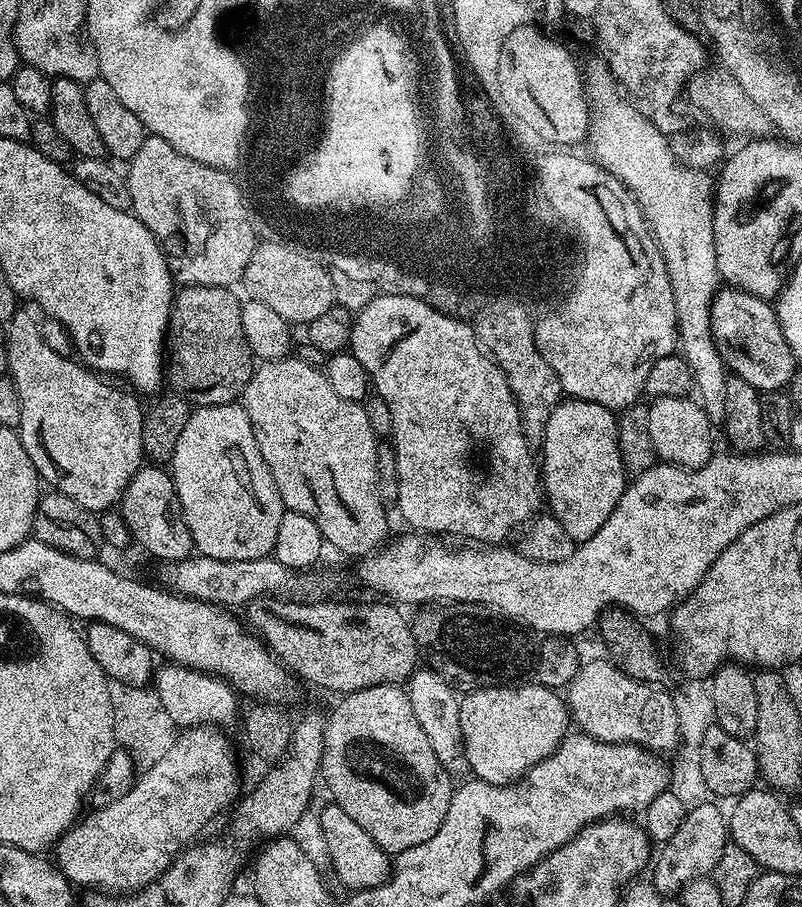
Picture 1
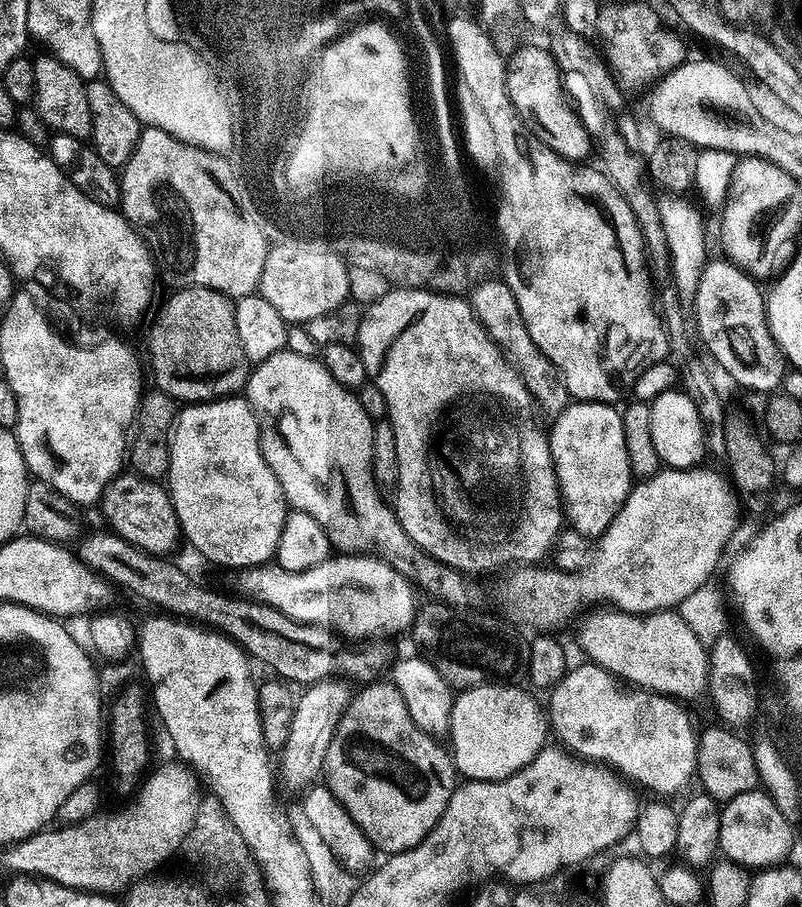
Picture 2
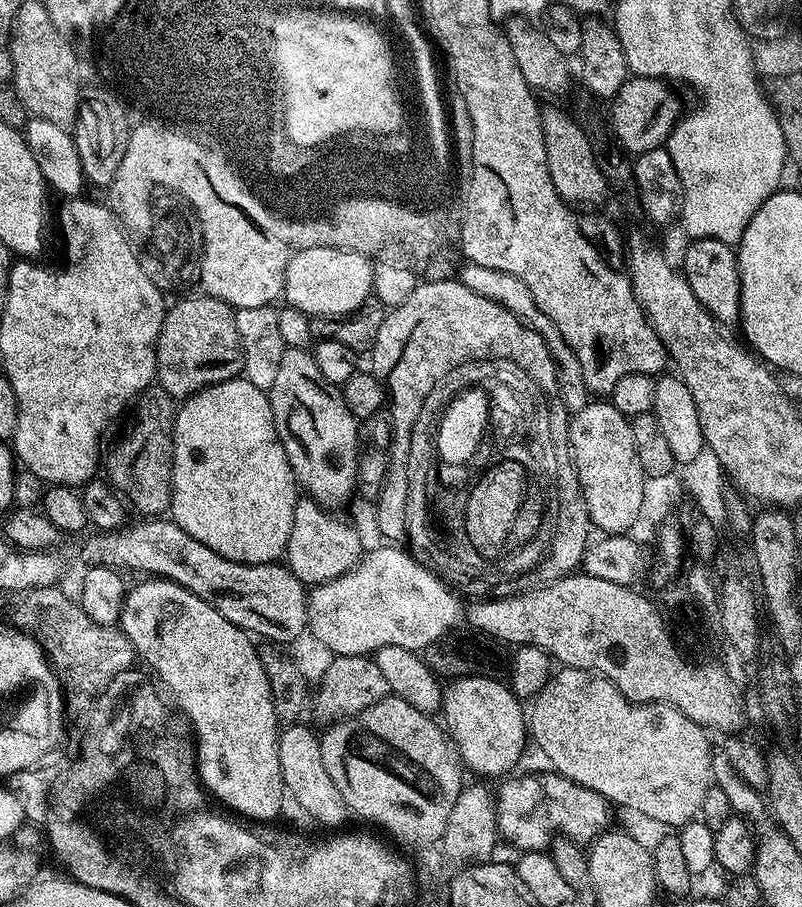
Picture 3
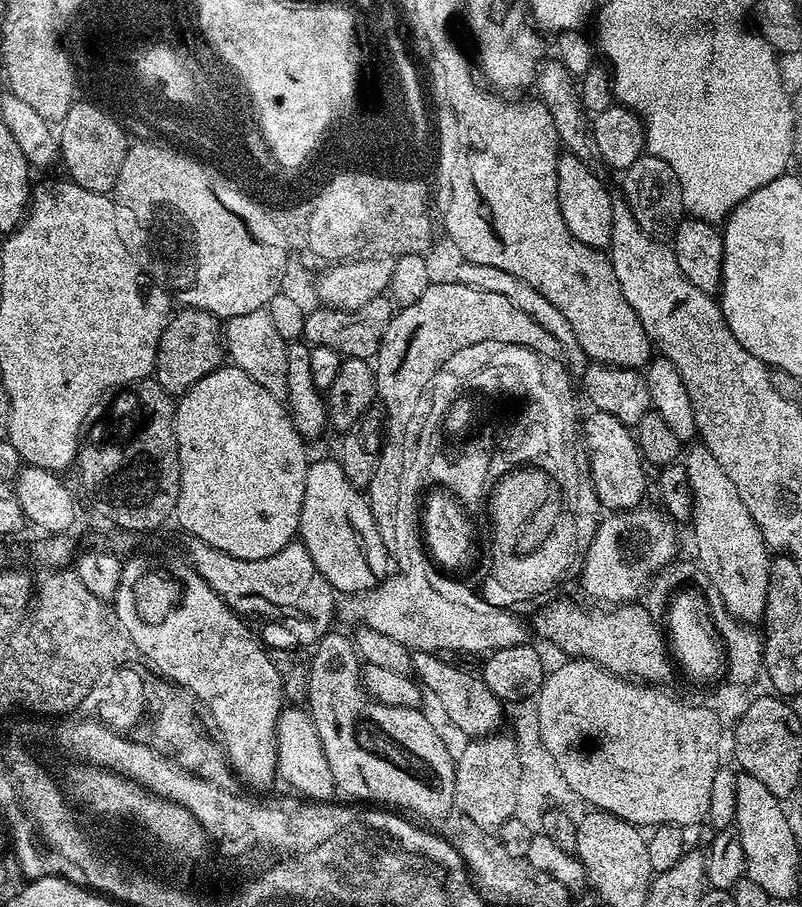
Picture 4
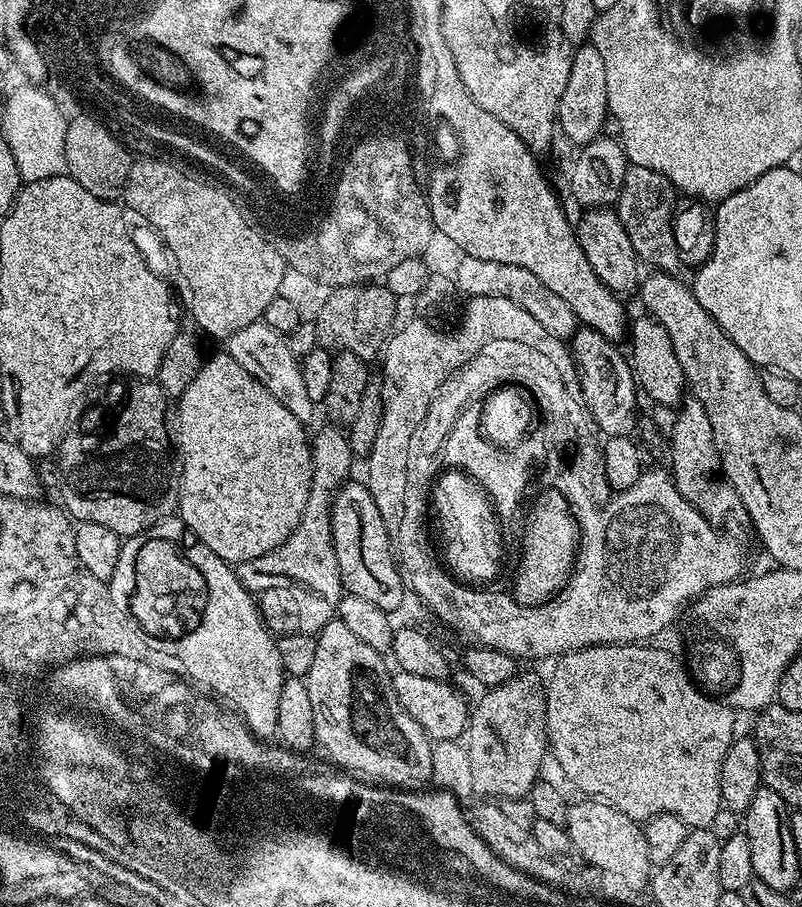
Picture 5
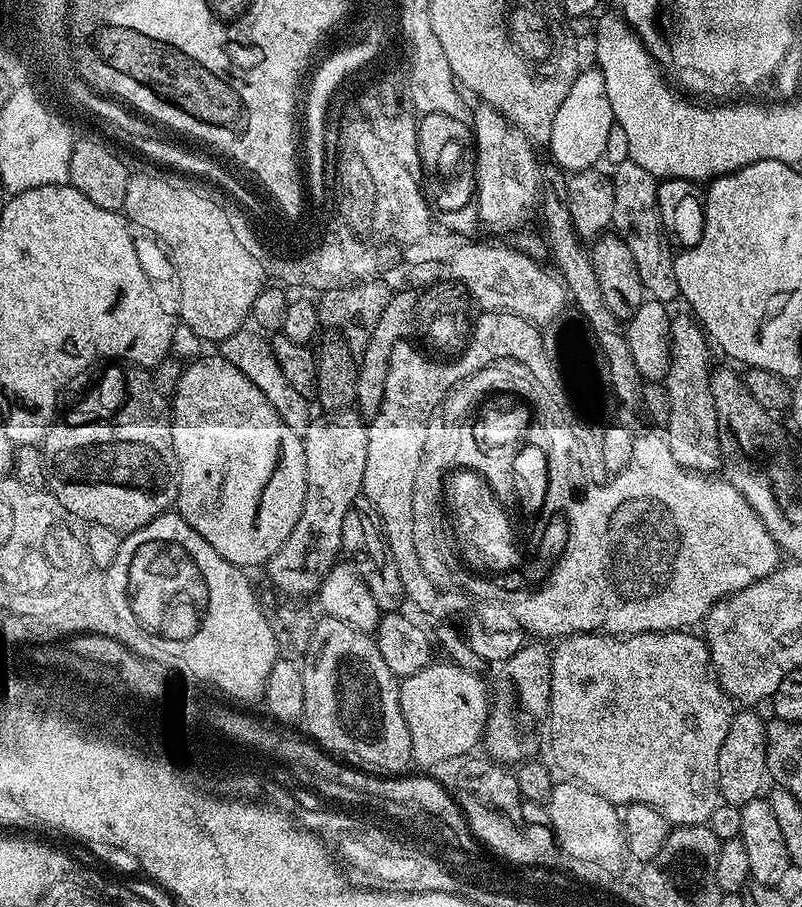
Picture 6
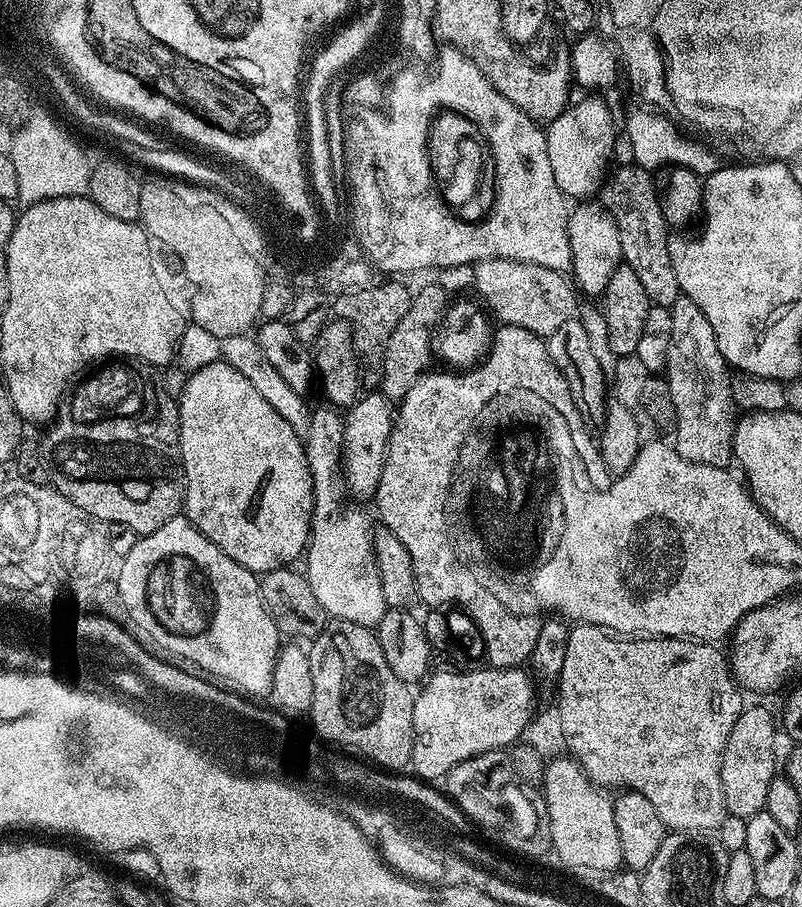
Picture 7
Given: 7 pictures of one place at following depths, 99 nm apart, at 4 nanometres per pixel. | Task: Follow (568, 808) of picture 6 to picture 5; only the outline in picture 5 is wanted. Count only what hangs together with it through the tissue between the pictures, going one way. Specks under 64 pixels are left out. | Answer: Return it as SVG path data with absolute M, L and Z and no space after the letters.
M580 798L577 804L573 803L568 809L566 828L575 836L576 844L583 849L582 858L585 865L603 865L608 872L614 873L617 881L621 885L624 884L625 889L645 882L649 870L644 860L646 840L644 829L637 821L602 800Z

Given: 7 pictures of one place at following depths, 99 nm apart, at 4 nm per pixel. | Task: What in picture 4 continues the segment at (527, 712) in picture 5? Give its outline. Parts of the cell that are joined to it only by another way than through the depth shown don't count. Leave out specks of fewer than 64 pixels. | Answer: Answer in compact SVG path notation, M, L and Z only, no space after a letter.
M495 732L489 736L473 737L456 758L454 804L455 811L474 822L479 829L490 827L490 800L492 814L498 814L498 823L505 827L512 819L510 810L514 804L514 784L518 775L516 741L511 735Z

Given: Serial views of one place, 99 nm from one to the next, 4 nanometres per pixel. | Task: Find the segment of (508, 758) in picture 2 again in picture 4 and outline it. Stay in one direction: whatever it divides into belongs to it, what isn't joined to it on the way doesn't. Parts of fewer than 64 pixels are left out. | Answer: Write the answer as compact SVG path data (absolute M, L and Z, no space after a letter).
M417 652L412 657L412 672L415 679L424 688L434 690L442 698L446 706L446 714L450 716L459 729L464 730L469 738L489 736L495 733L504 720L505 705L486 686L479 675L471 676L464 668L455 668L435 652Z

